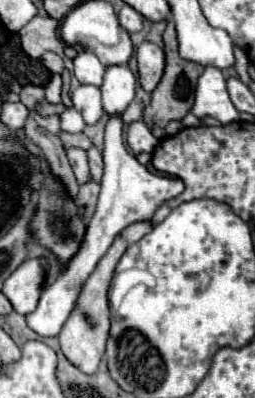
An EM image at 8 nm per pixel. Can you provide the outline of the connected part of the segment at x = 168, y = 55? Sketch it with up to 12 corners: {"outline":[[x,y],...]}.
{"outline":[[175,27],[163,33],[165,73],[143,121],[157,139],[183,121],[201,65],[179,55]]}

